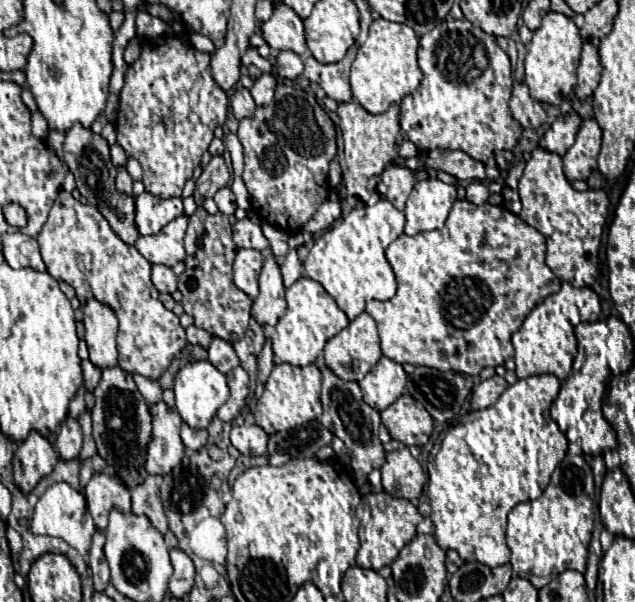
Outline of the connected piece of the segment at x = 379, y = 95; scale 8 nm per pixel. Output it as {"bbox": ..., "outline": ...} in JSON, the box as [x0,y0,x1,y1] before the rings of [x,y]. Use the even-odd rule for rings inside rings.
{"bbox":[351,19,423,115],"outline":[[[385,19],[371,23],[369,37],[359,47],[351,67],[351,91],[363,109],[373,115],[385,113],[391,103],[399,103],[419,87],[423,73],[417,67],[417,47],[419,39],[411,27]]]}

